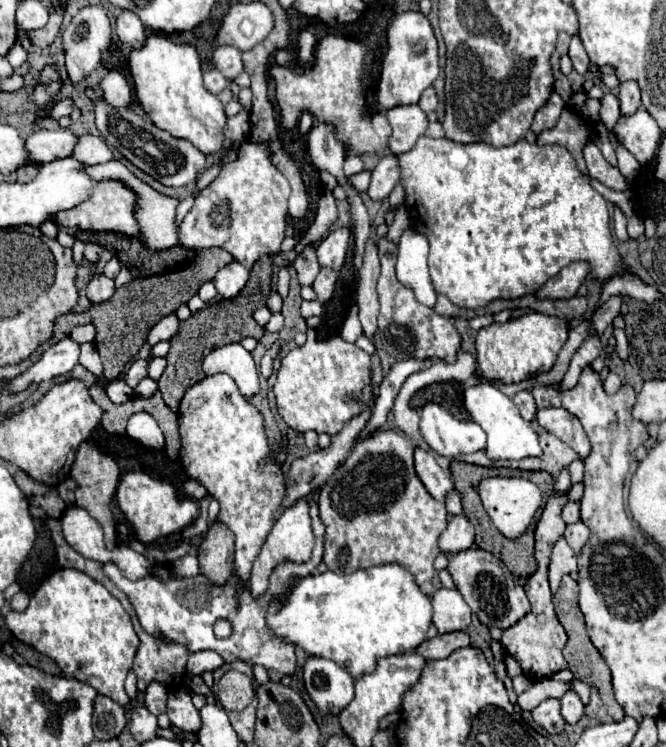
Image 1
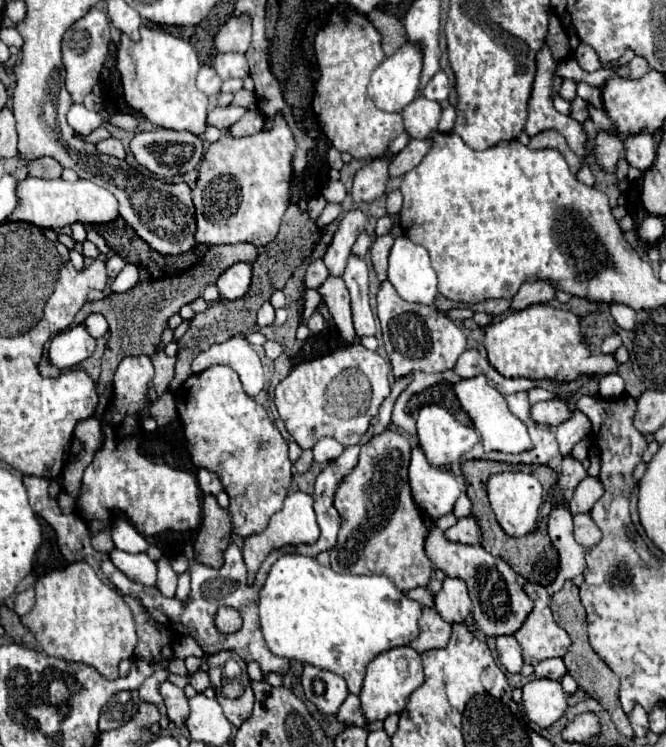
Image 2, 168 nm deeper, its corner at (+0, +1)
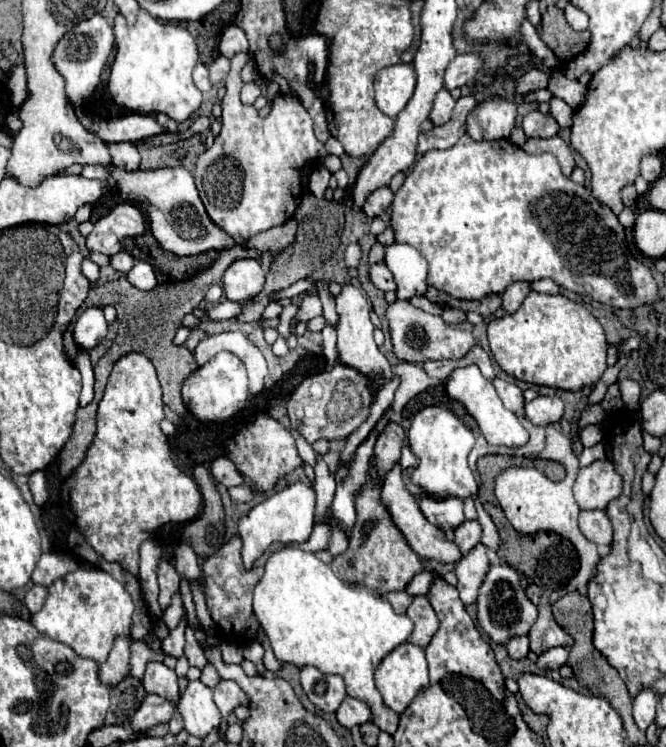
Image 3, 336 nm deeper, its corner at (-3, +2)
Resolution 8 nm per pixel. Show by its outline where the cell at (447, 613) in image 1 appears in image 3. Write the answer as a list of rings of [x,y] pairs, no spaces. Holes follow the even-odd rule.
[[[483,544],[475,546],[471,552],[465,554],[463,560],[457,562],[455,574],[457,574],[457,590],[459,598],[465,606],[473,604],[477,600],[477,590],[489,570],[489,558],[487,558],[487,548]]]

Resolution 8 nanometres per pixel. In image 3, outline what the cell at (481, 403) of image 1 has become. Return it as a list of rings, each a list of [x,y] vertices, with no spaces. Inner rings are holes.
[[[467,366],[463,370],[455,370],[455,374],[451,374],[451,378],[447,382],[447,394],[451,398],[459,400],[467,408],[467,412],[475,418],[481,434],[485,436],[485,440],[489,444],[495,444],[495,446],[525,446],[527,444],[527,440],[529,440],[527,430],[521,426],[519,418],[503,406],[493,382],[483,378],[483,374],[477,366]]]

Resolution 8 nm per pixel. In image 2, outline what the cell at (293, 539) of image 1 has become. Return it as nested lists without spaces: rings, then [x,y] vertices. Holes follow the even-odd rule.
[[[296,491],[296,493],[290,493],[286,499],[284,499],[284,507],[274,513],[268,521],[268,527],[260,533],[254,533],[250,535],[248,539],[244,539],[244,545],[242,545],[242,553],[244,553],[244,563],[248,567],[248,583],[252,585],[254,583],[254,575],[258,571],[258,567],[262,565],[264,557],[272,551],[272,549],[278,549],[278,547],[284,547],[284,545],[300,545],[300,543],[316,543],[316,539],[320,537],[320,529],[318,529],[318,523],[316,523],[316,515],[314,515],[314,509],[312,509],[312,495],[308,493],[302,493],[302,491]]]

